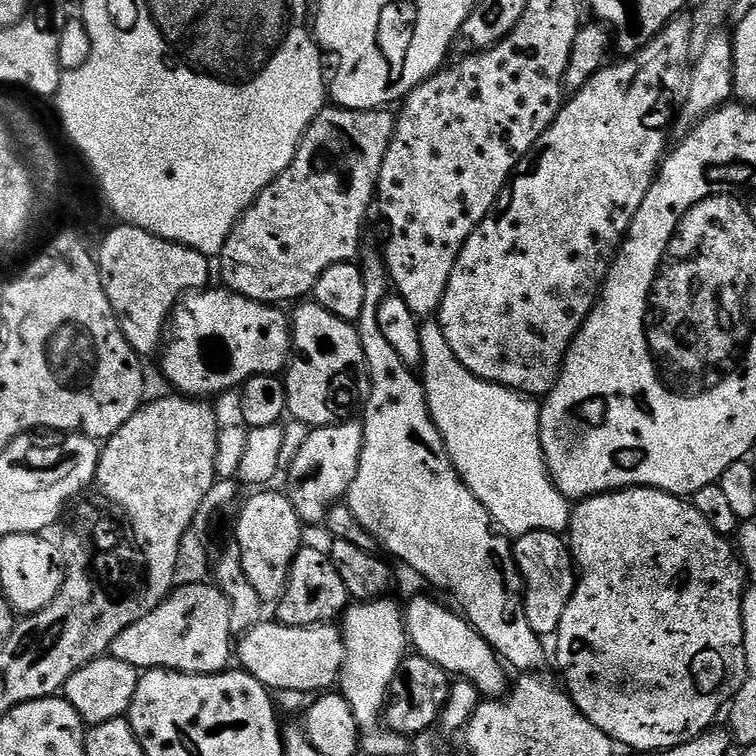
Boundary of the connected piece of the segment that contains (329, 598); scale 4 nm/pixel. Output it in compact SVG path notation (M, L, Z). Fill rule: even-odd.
M301 547L294 558L288 575L288 585L275 605L275 619L281 624L302 626L303 624L323 624L332 622L349 607L350 597L342 582L342 574L334 566L327 551L319 552L316 548Z

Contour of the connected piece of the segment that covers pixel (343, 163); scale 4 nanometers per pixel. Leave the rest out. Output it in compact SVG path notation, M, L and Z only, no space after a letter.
M339 106L325 107L320 112L314 122L304 132L304 137L300 139L300 148L294 154L290 166L282 173L276 181L270 186L266 186L260 191L260 197L256 199L251 208L244 211L238 223L232 227L232 232L226 238L224 248L219 254L218 263L220 263L220 276L223 287L229 292L236 292L240 296L245 296L251 300L258 300L261 304L271 304L273 306L283 305L283 300L296 300L307 297L312 288L322 278L326 270L335 264L347 264L355 261L356 251L360 248L360 235L364 232L364 219L368 216L368 207L373 207L374 197L377 195L376 184L380 180L380 171L382 162L386 158L386 150L392 141L392 135L396 132L396 116L388 110L373 110L370 112L352 112L348 108Z

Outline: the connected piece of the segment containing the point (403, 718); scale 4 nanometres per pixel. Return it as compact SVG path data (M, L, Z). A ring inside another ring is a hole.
M419 654L405 655L388 687L388 701L382 717L384 727L409 738L427 733L427 728L441 719L452 686L449 672L442 666Z

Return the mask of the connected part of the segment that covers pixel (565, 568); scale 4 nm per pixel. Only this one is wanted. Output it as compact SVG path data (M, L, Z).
M531 532L514 544L514 559L522 577L522 599L526 618L541 638L555 637L560 630L562 614L576 592L578 569L563 535L554 532Z

